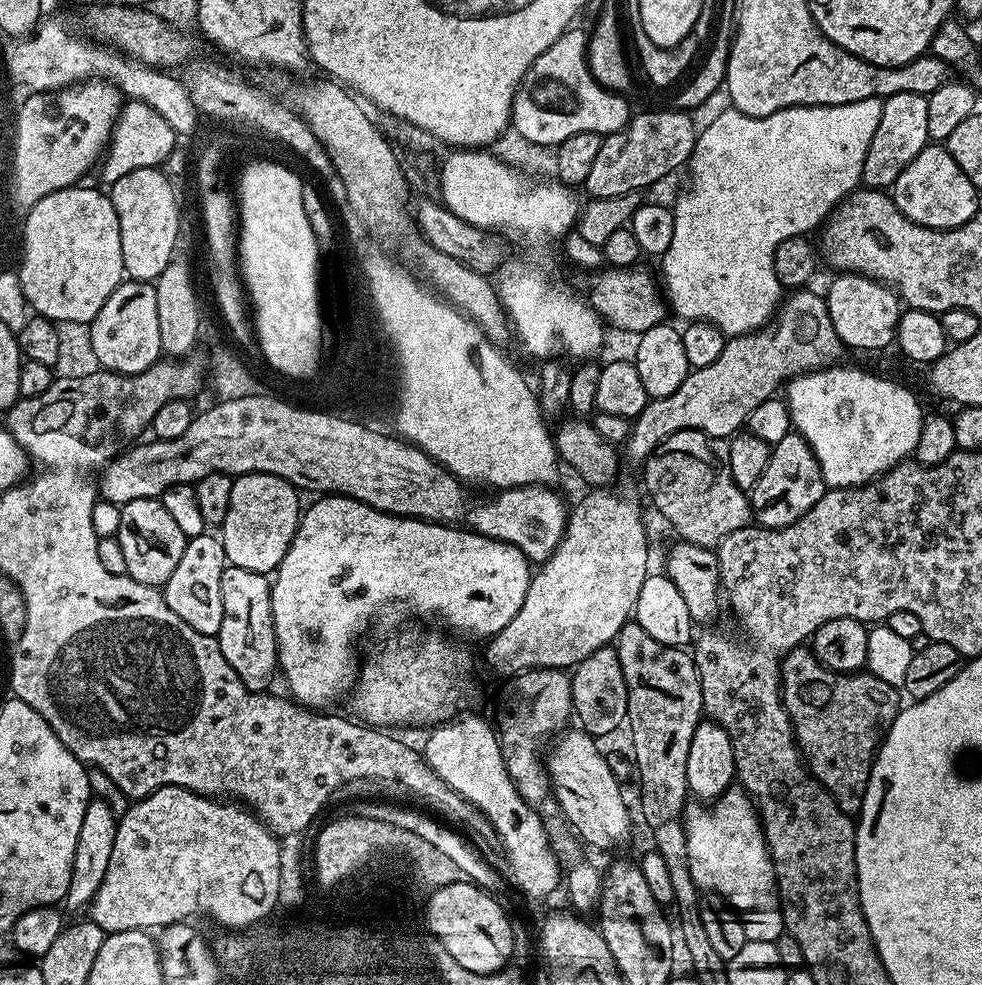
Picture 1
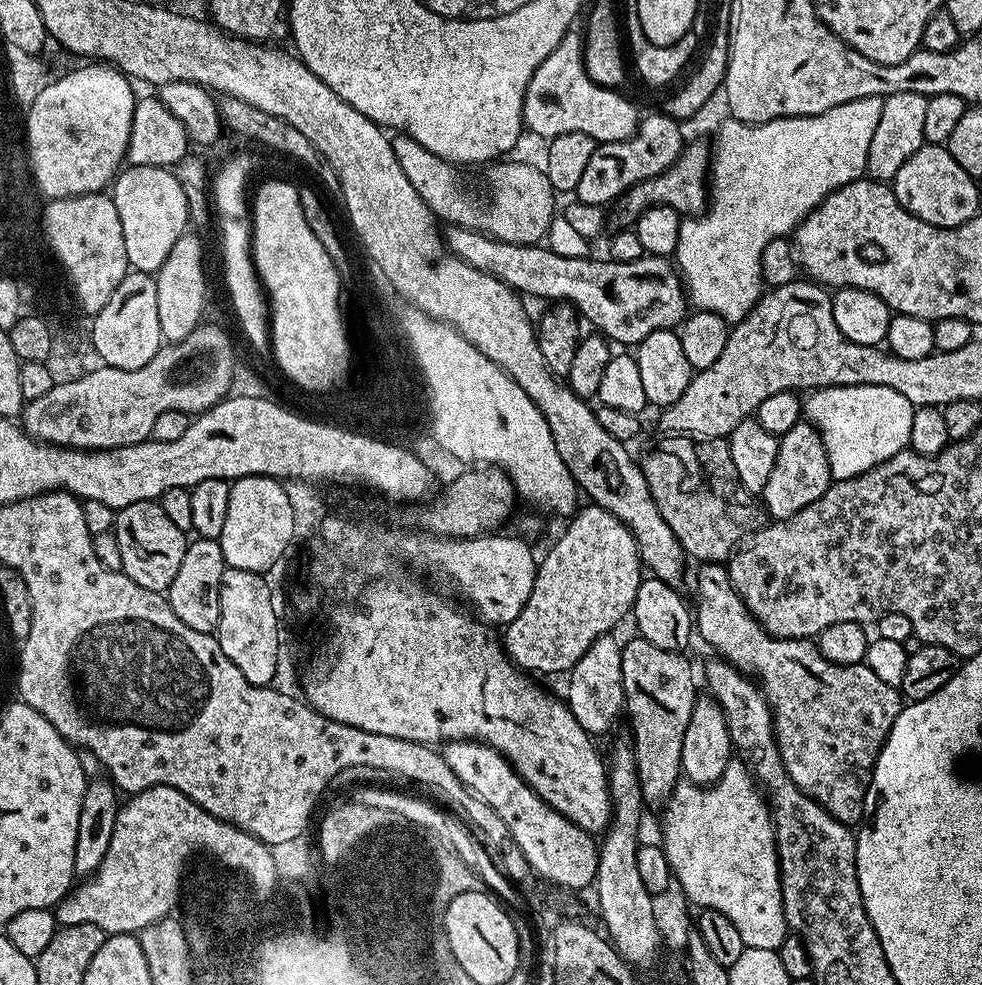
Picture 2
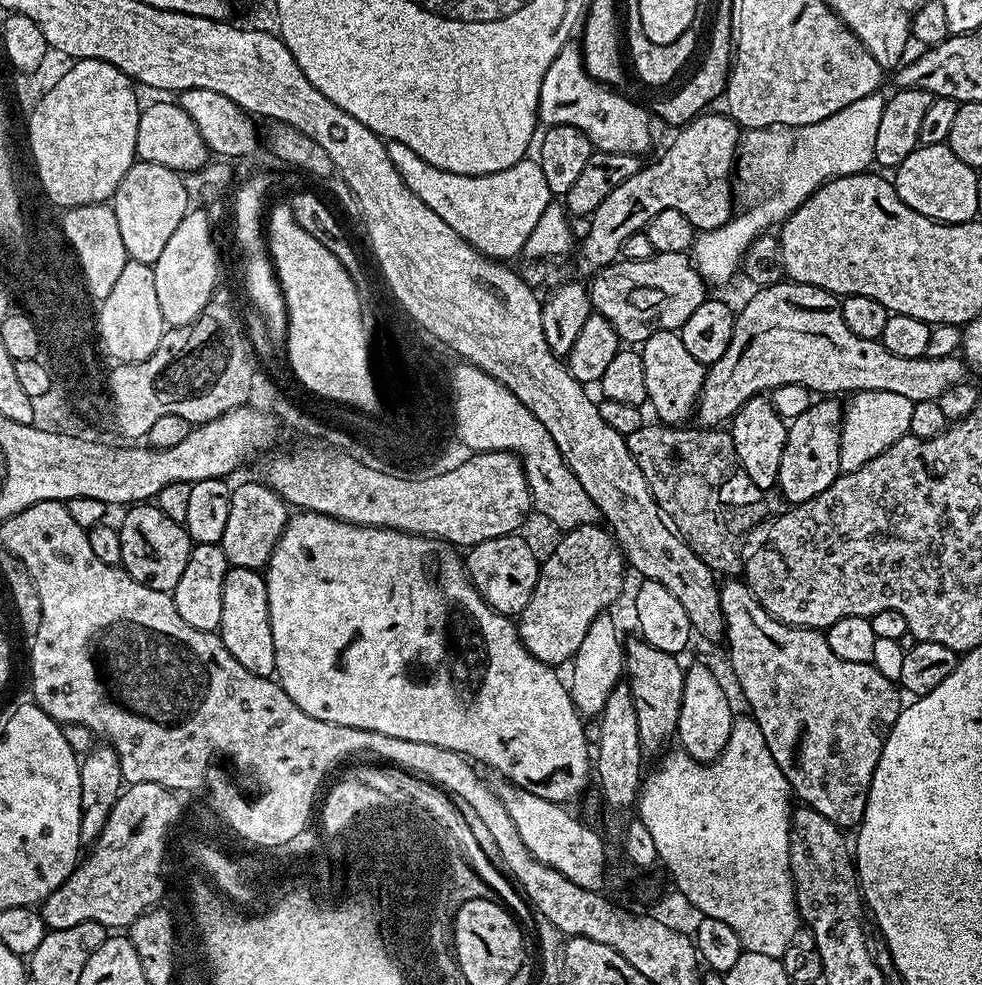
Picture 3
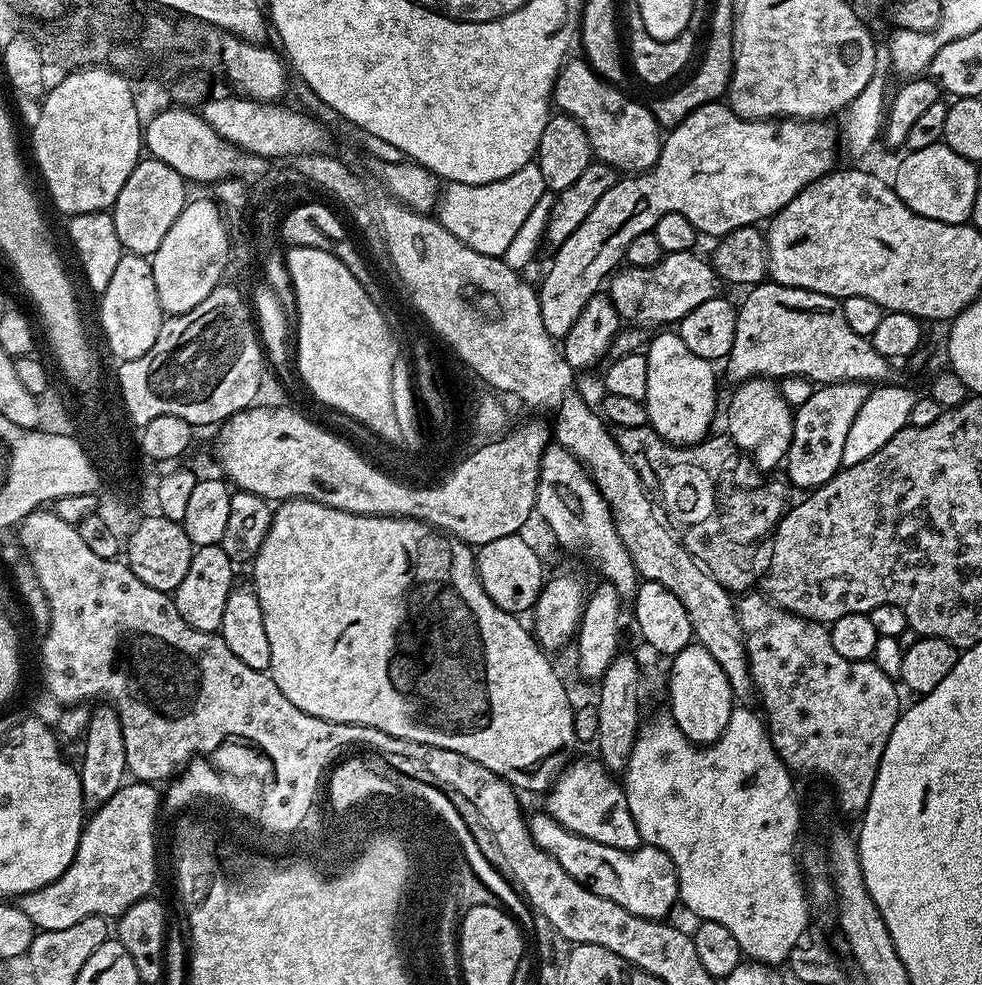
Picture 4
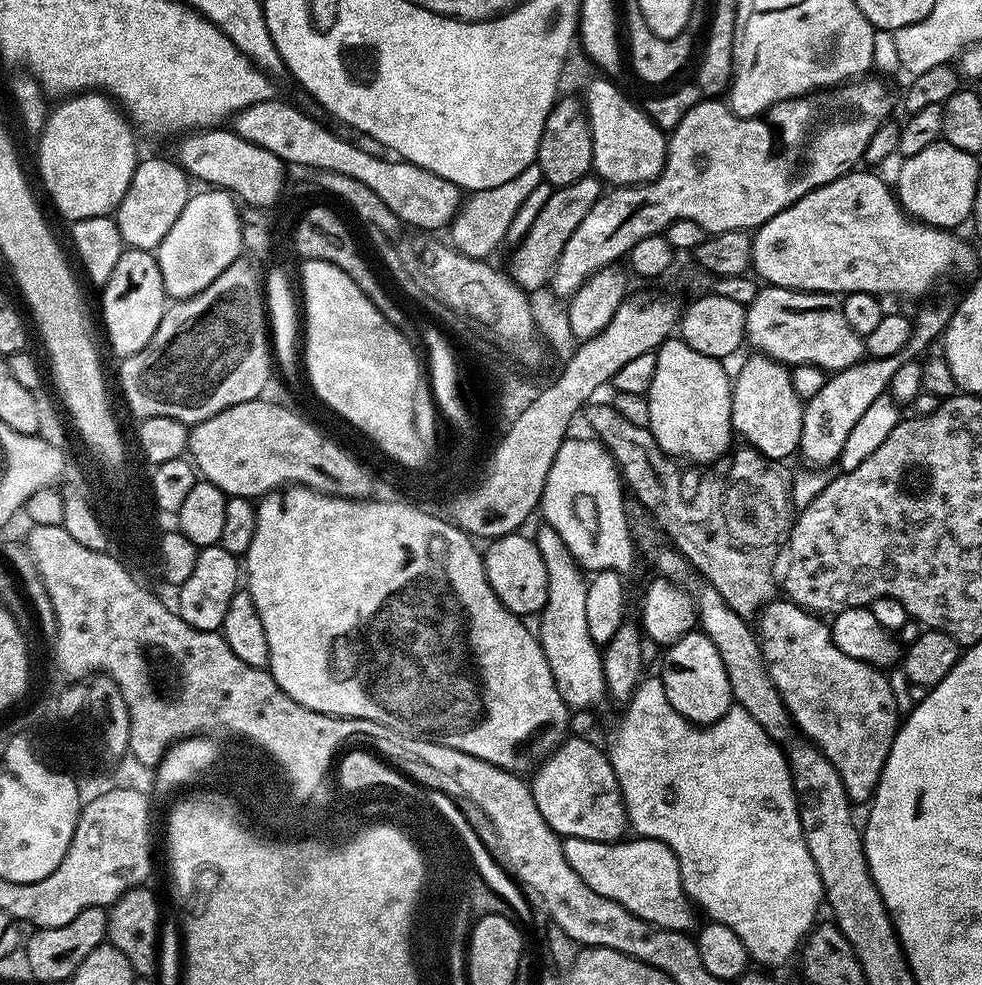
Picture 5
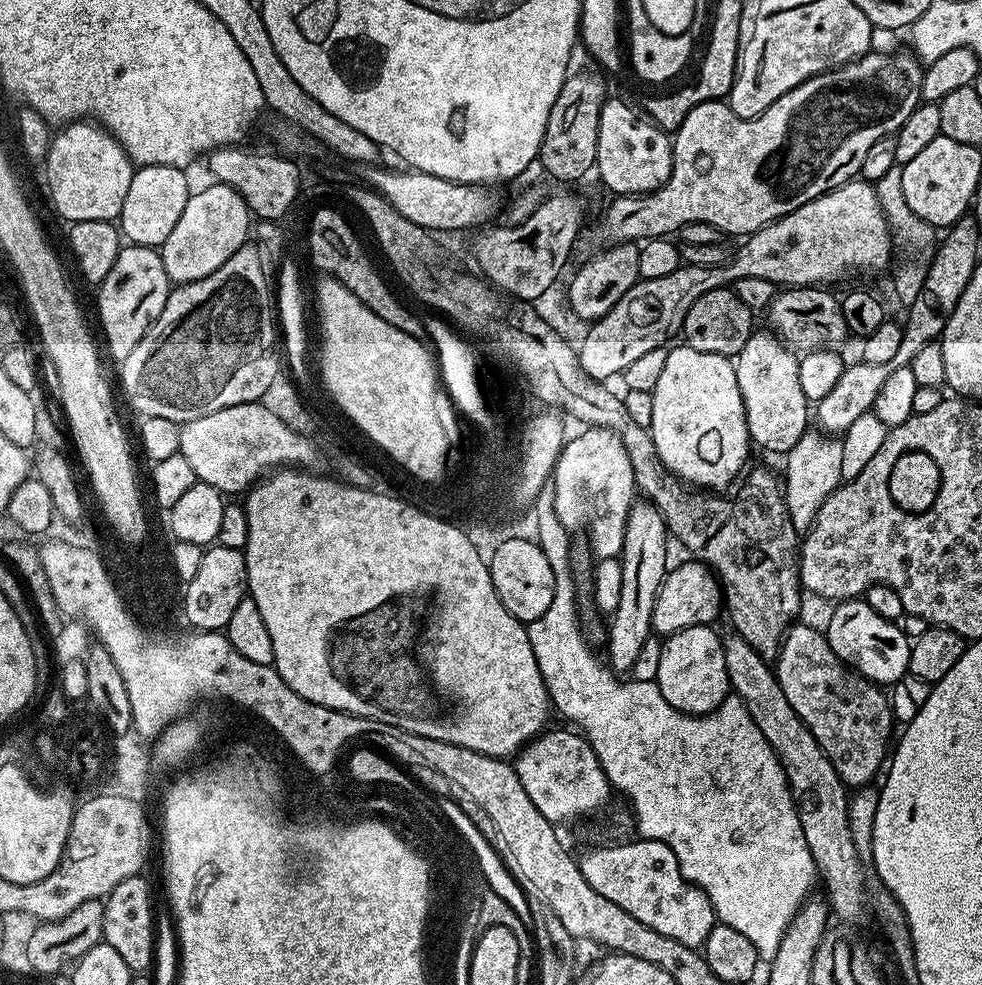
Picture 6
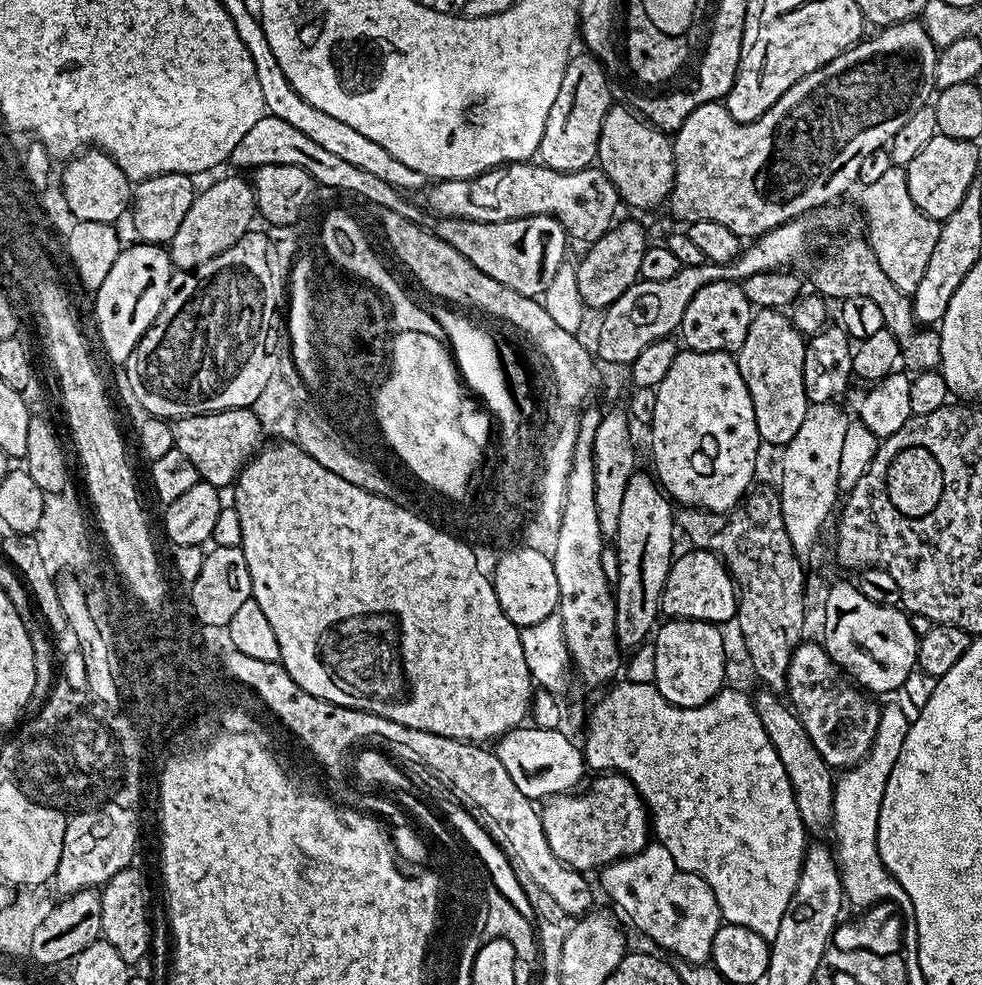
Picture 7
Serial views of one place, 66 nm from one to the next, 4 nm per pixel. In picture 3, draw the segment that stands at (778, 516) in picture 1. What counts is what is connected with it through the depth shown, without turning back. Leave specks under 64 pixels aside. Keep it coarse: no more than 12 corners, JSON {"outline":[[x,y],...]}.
{"outline":[[817,399],[788,424],[778,492],[795,506],[840,470],[844,408]]}

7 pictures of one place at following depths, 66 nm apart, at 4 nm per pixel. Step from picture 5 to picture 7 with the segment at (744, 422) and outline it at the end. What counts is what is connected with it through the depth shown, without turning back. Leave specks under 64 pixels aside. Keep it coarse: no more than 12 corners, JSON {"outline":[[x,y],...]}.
{"outline":[[762,308],[734,355],[761,441],[785,446],[809,406],[805,333]]}

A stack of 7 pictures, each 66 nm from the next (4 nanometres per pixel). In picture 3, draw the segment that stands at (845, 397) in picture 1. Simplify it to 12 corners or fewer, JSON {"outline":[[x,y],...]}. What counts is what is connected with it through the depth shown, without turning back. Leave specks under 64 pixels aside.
{"outline":[[857,392],[840,426],[841,473],[909,435],[913,400]]}

